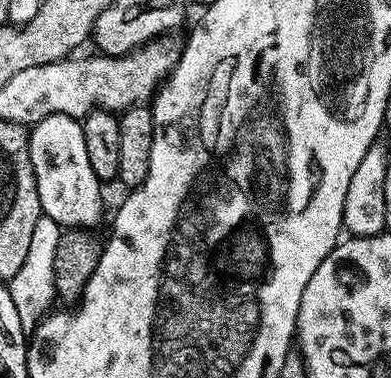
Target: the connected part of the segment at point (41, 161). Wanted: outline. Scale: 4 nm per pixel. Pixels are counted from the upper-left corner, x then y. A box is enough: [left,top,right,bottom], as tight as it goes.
[29,114,102,229]

